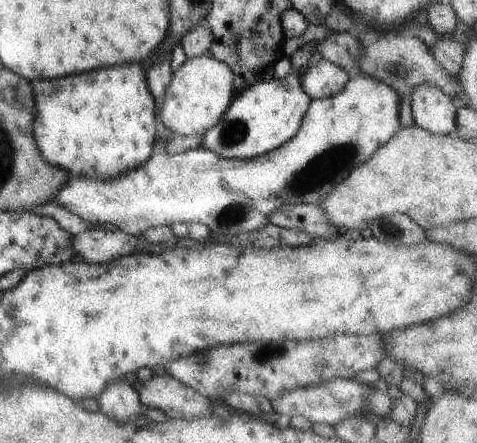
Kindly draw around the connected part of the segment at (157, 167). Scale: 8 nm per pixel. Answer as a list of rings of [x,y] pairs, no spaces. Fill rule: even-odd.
[[[362,73],[350,77],[338,95],[312,100],[298,133],[282,147],[269,151],[266,155],[259,155],[254,159],[226,159],[218,157],[214,151],[200,148],[170,155],[163,146],[154,145],[152,157],[134,171],[108,181],[92,177],[71,177],[52,197],[52,202],[62,205],[89,224],[112,223],[128,235],[141,235],[151,227],[170,227],[172,223],[202,223],[216,236],[222,236],[223,233],[244,235],[260,231],[268,225],[272,213],[284,206],[301,203],[316,205],[326,199],[333,187],[344,183],[353,168],[366,163],[379,147],[388,143],[402,128],[398,117],[399,95],[390,85]]]

